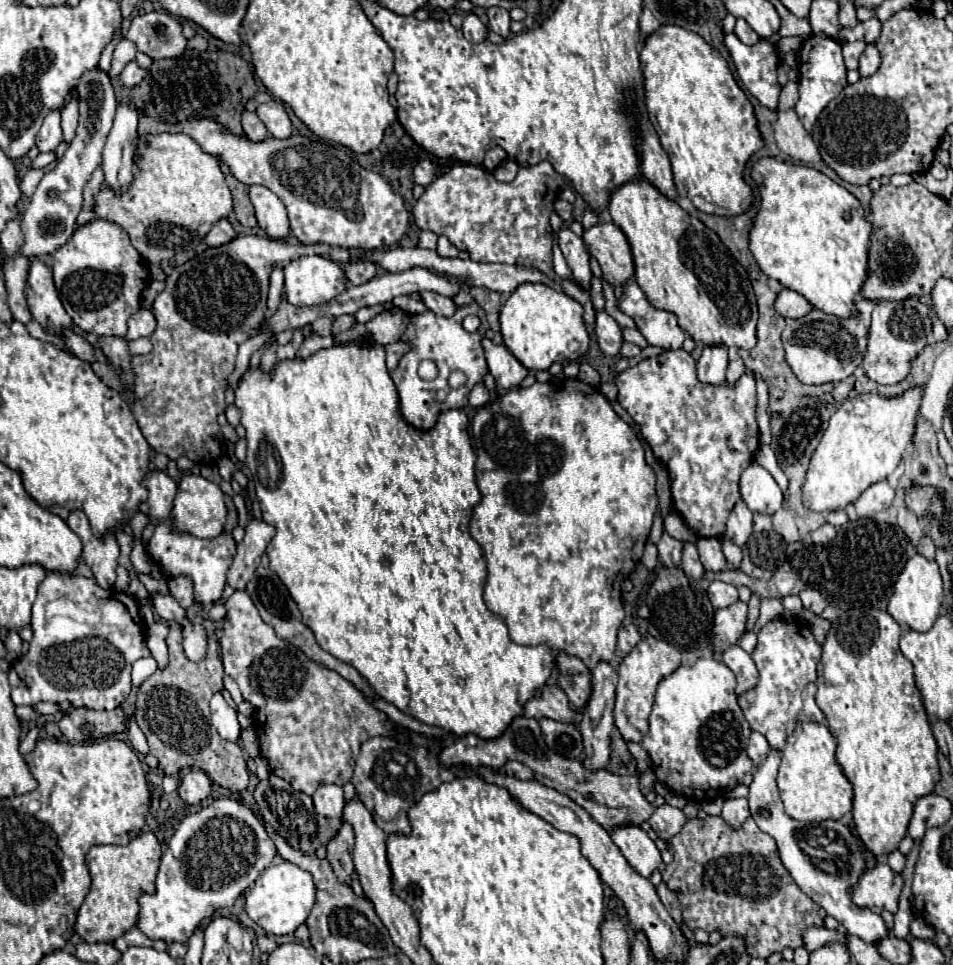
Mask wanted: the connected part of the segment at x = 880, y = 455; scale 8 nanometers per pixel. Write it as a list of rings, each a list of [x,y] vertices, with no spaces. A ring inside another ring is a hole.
[[[913,386],[897,396],[885,398],[875,394],[859,394],[845,400],[843,406],[831,416],[829,428],[811,458],[803,486],[805,506],[817,512],[845,508],[855,502],[867,486],[885,480],[901,462],[901,454],[915,434],[921,396],[923,390]]]

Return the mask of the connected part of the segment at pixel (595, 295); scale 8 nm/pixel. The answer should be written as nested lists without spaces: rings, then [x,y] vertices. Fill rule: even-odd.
[[[593,278],[591,280],[591,290],[589,290],[589,294],[591,294],[591,302],[593,302],[593,306],[597,308],[597,310],[603,310],[603,306],[605,306],[605,296],[603,296],[603,284],[601,284],[601,278]]]

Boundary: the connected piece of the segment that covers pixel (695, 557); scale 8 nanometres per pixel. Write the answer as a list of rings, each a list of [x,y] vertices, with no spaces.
[[[683,542],[683,558],[681,558],[681,568],[687,576],[695,578],[695,580],[703,580],[705,568],[699,562],[699,554],[693,542]]]

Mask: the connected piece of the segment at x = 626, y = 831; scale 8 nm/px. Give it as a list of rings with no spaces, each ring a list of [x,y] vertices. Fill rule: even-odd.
[[[619,826],[619,830],[611,830],[611,838],[627,858],[627,862],[643,876],[649,878],[653,870],[661,864],[661,854],[655,842],[647,836],[641,826]]]

